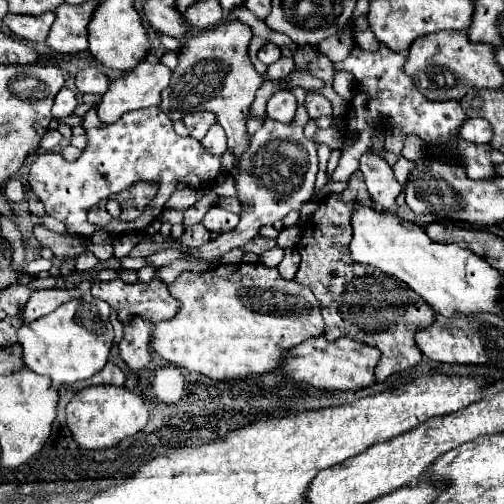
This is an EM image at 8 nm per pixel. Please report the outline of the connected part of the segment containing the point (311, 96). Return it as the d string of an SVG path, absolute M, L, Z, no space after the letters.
M311 91L311 93L305 93L305 101L303 101L307 113L311 119L317 119L321 115L331 115L331 103L317 91Z

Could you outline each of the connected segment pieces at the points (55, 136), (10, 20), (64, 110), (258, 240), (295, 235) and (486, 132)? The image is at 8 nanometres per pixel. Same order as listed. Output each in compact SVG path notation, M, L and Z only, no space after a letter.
M49 129L49 131L45 133L43 141L41 141L41 147L43 147L45 151L51 151L51 149L55 149L55 147L61 143L61 139L63 139L63 137L61 137L61 133L59 133L57 129L55 129L55 131Z
M7 13L3 23L9 27L9 31L25 41L43 43L47 39L47 33L55 21L55 13L43 13L43 15L21 15Z
M67 87L61 89L61 93L55 97L55 105L53 105L53 117L55 119L63 119L63 117L69 117L73 115L77 107L77 99L75 99L75 93Z
M257 235L257 237L251 239L243 249L245 249L245 251L251 251L251 253L255 253L255 255L261 255L263 251L269 251L269 249L273 249L273 247L275 247L275 241L273 241L273 239L267 239L267 237Z
M291 225L291 227L285 227L279 237L277 237L277 245L281 249L295 249L295 245L299 243L299 235L301 235L301 227L299 225Z
M467 119L463 123L463 129L459 131L459 135L475 145L483 145L491 141L491 123L485 119Z

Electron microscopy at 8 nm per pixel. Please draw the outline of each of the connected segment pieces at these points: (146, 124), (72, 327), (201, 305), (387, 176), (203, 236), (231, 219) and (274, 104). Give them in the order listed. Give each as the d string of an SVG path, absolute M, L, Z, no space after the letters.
M151 107L151 109L139 109L139 111L131 111L125 113L117 123L105 125L99 121L95 109L89 109L83 115L83 127L87 131L87 139L89 145L83 149L81 157L75 161L65 160L60 153L45 152L39 155L29 169L29 185L31 191L45 203L45 209L59 221L63 221L69 229L69 233L81 235L85 239L89 239L95 233L95 225L91 225L87 221L87 211L99 201L99 199L107 199L115 193L121 193L123 189L131 187L137 181L157 181L159 183L159 193L153 199L153 205L145 207L145 215L139 221L141 223L153 223L155 217L161 215L163 205L167 203L167 199L173 195L173 191L177 189L179 183L185 183L193 189L207 189L211 185L215 185L217 175L221 173L221 157L211 155L209 151L205 151L205 147L193 139L193 137L181 137L175 133L171 119L159 109L159 107Z
M89 291L83 295L85 299L71 299L53 313L23 325L17 333L25 365L39 375L51 377L55 385L77 383L101 371L113 345L113 325L109 323L111 307L95 299Z
M237 263L237 265L219 265L207 273L181 273L175 283L169 285L171 289L171 295L175 299L181 301L181 313L175 315L173 319L169 321L159 321L155 325L155 333L153 333L153 341L151 341L151 347L153 351L157 351L163 359L167 359L169 363L181 367L181 369L187 369L187 371L197 371L197 373L203 373L207 375L209 379L213 381L228 381L231 379L245 379L249 375L265 375L265 373L277 373L279 367L283 365L283 355L293 349L295 345L299 345L301 341L309 339L309 337L319 337L323 335L323 329L325 329L325 323L323 323L323 317L321 317L321 303L319 299L311 293L309 287L297 283L297 281L285 281L283 277L279 277L279 271L275 267L267 267L263 263Z
M367 153L361 157L361 173L365 177L365 185L369 189L371 199L381 209L395 211L397 209L395 199L403 191L403 187L397 183L391 165L385 159L373 153Z
M199 223L199 225L191 225L187 227L187 231L183 233L183 237L179 239L181 245L189 245L189 247L201 247L211 239L211 233Z
M213 207L203 217L203 225L211 233L229 233L231 229L235 229L237 223L239 223L239 215L227 211L223 207Z
M277 91L267 101L267 117L275 119L275 121L289 123L289 121L293 121L295 111L297 111L297 99L291 91Z

